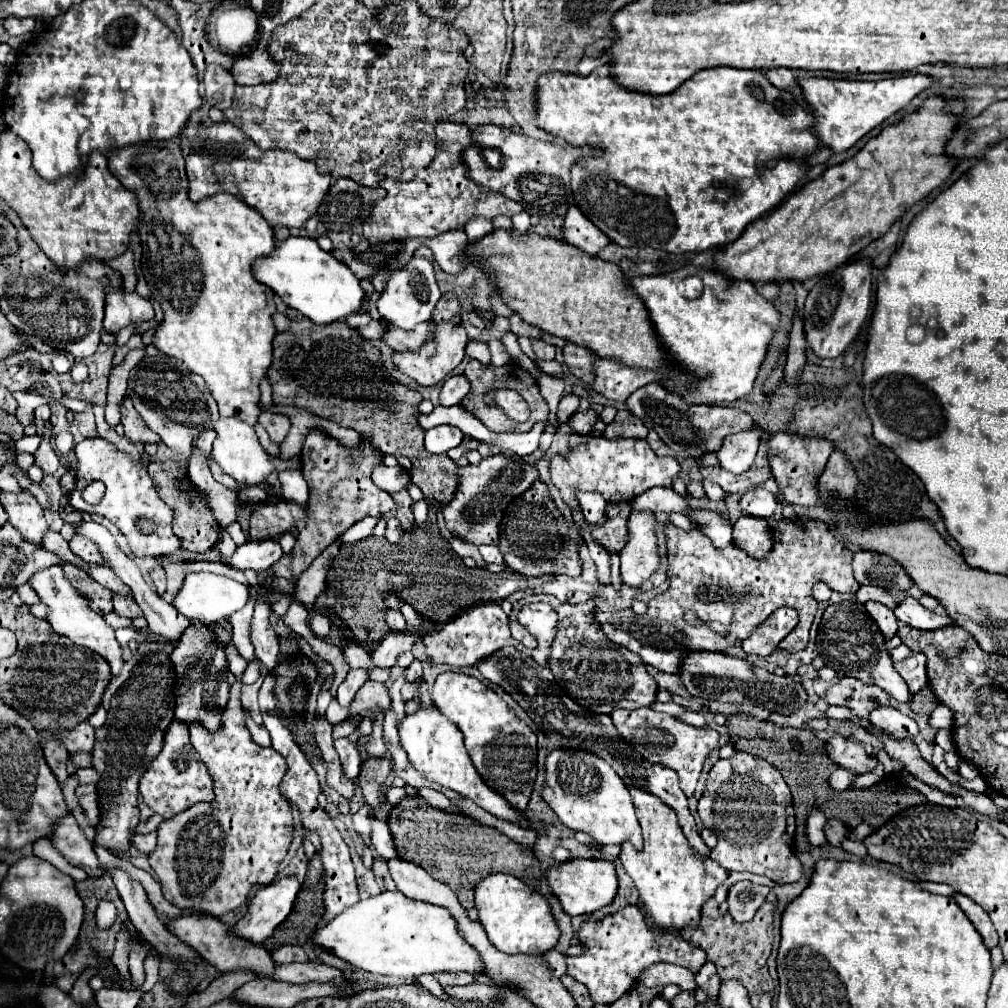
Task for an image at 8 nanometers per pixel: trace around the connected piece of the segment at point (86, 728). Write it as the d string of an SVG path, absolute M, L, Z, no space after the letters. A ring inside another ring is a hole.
M89 720L79 722L71 730L67 730L59 722L55 722L55 728L57 728L57 730L53 730L55 742L61 744L63 748L67 748L69 754L75 754L75 752L91 752L93 750L95 728L89 724Z

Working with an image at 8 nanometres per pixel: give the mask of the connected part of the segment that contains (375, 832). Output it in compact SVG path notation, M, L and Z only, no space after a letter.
M369 818L369 822L371 822L371 844L375 846L375 850L377 850L377 854L383 858L383 860L389 860L389 858L393 858L393 856L397 856L397 852L395 852L395 846L393 846L393 836L391 836L391 832L389 832L389 826L387 826L387 822L381 822L381 820L377 820L377 818Z

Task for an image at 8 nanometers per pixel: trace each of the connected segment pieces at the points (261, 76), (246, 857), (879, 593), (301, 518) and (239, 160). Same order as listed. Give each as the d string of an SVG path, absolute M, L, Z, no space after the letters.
M255 48L251 54L235 60L231 74L237 84L261 84L275 82L279 78L281 64L263 48Z
M230 641L225 654L229 661L229 671L237 677L237 681L231 686L231 698L227 704L227 710L223 714L223 728L217 732L203 730L199 724L191 724L191 744L201 756L201 762L207 766L211 778L215 780L217 794L211 802L199 802L179 814L175 814L169 820L163 820L157 828L157 848L149 854L151 868L155 870L159 884L163 888L163 896L175 904L177 908L191 908L209 916L223 916L227 912L233 912L241 904L249 900L249 894L253 894L257 884L265 884L263 872L267 870L267 884L277 874L277 864L283 860L283 856L289 850L289 844L293 840L293 816L291 816L291 804L281 794L279 786L287 772L285 758L271 746L259 746L251 732L245 726L243 720L243 706L239 700L239 690L243 686L241 678L247 667L246 660L241 657Z
M861 586L855 596L857 596L857 600L859 600L861 604L865 604L867 600L875 600L875 602L883 602L885 606L887 606L887 604L889 604L889 606L897 606L897 602L895 602L883 588L879 588L879 586Z
M319 428L307 434L301 450L301 464L303 464L301 472L309 484L309 510L301 510L293 502L279 502L257 508L251 516L251 540L279 538L291 528L299 530L291 554L287 554L273 566L275 576L283 576L295 582L299 574L303 574L311 566L311 562L355 522L367 516L379 518L395 508L391 494L379 490L371 480L371 472L381 462L383 462L381 450L377 450L369 440L363 440L359 450L349 452L341 442L337 442L337 438L329 436Z
M231 122L213 126L187 124L179 136L179 146L187 162L191 202L201 202L217 192L229 192L255 208L271 226L301 228L317 212L331 186L331 176L319 174L313 162L301 160L293 152L263 152Z

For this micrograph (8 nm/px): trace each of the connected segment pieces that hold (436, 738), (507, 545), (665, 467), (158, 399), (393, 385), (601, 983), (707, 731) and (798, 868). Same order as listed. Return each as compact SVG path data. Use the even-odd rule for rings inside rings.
M421 706L417 712L407 714L401 722L399 722L399 738L401 738L401 746L407 752L411 766L425 776L427 780L447 786L459 794L463 794L465 798L473 800L477 806L481 806L483 810L495 814L497 818L503 818L507 822L519 822L521 814L515 812L511 806L507 806L507 802L503 798L499 798L499 794L495 794L493 790L489 790L489 786L481 780L481 776L477 774L475 766L471 764L471 758L465 750L463 744L463 734L461 730L449 722L435 706Z
M533 482L525 494L509 504L503 522L499 526L499 550L505 564L523 576L543 576L543 574L581 574L581 560L577 556L577 544L571 538L575 530L567 528L563 516L557 512L555 502L543 482Z
M587 436L585 442L577 444L569 454L561 456L555 454L551 458L551 482L559 490L561 498L571 510L581 510L577 492L597 492L601 494L609 504L621 504L631 502L645 490L653 486L665 486L673 488L673 480L679 476L681 466L679 460L673 456L657 456L647 440L635 438L631 444L621 444L617 440L609 440L605 436Z
M157 354L155 358L145 356L131 370L127 396L133 400L145 424L161 436L163 444L185 458L191 458L197 450L193 442L197 442L199 434L207 428L213 428L215 420L219 418L217 402L211 396L205 380L199 374L189 372L179 360L165 354Z
M297 310L287 312L291 326L279 332L273 342L273 364L267 372L273 386L273 400L313 412L319 418L333 418L339 426L353 428L369 438L377 448L395 442L395 458L409 470L411 482L417 484L425 498L449 504L459 486L459 464L445 454L429 454L423 446L425 430L419 428L417 412L423 396L397 382L381 364L381 352L369 344L347 322L331 322L331 326L315 326ZM329 400L335 400L329 408Z
M627 906L599 922L587 920L581 926L579 938L589 950L581 956L567 956L567 974L585 984L591 990L591 998L603 1004L611 1004L615 998L621 998L625 992L629 992L641 970L655 962L671 962L697 972L707 960L703 950L685 942L679 934L659 934L651 926L651 920L645 918L641 906Z
M653 708L615 710L615 712L611 712L611 718L613 718L613 724L617 726L619 734L623 738L627 738L627 742L631 742L643 758L673 768L679 774L679 784L681 784L681 790L685 792L685 796L687 798L693 796L703 762L715 748L719 748L719 732L715 732L711 728L695 728L691 724L677 720L675 716L655 712Z
M739 752L731 758L717 760L709 770L697 812L703 826L713 830L719 840L709 858L725 870L761 874L779 884L797 882L803 876L803 864L793 852L795 814L791 792L773 764L759 756Z

